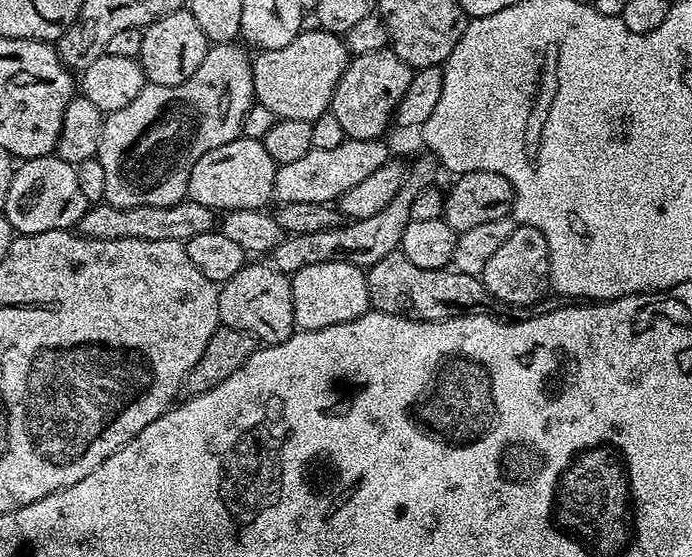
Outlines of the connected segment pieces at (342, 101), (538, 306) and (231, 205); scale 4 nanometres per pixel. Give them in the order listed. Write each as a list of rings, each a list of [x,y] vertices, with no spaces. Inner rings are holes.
[[[383,48],[374,54],[352,56],[348,69],[342,74],[332,95],[331,112],[338,118],[345,137],[349,140],[378,140],[393,123],[398,102],[406,94],[406,86],[412,81],[412,67],[398,54]]]
[[[399,250],[386,254],[382,262],[374,262],[366,275],[369,305],[377,312],[404,316],[407,320],[453,320],[459,316],[492,315],[504,324],[517,324],[519,320],[550,314],[562,306],[561,297],[556,294],[545,295],[531,307],[501,304],[492,297],[490,290],[486,290],[480,276],[442,268],[422,270],[422,266],[414,266],[414,262]]]
[[[231,140],[226,142],[226,146],[218,146],[202,154],[202,158],[194,162],[194,170],[190,170],[187,199],[202,202],[202,206],[213,210],[263,209],[264,203],[273,199],[277,167],[274,158],[266,154],[263,140]]]

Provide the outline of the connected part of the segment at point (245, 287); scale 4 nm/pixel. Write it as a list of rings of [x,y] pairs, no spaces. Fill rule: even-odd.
[[[271,262],[245,263],[234,278],[219,285],[218,314],[223,327],[246,330],[261,345],[281,344],[297,331],[294,322],[294,298],[289,273],[280,272]]]

